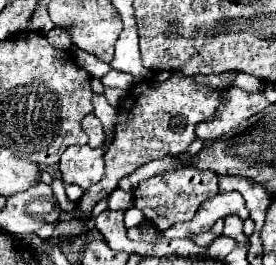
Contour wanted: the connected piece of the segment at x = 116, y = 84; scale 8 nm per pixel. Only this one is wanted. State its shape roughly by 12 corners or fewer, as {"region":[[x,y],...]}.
{"region":[[110,70],[102,78],[104,86],[128,90],[132,76]]}

